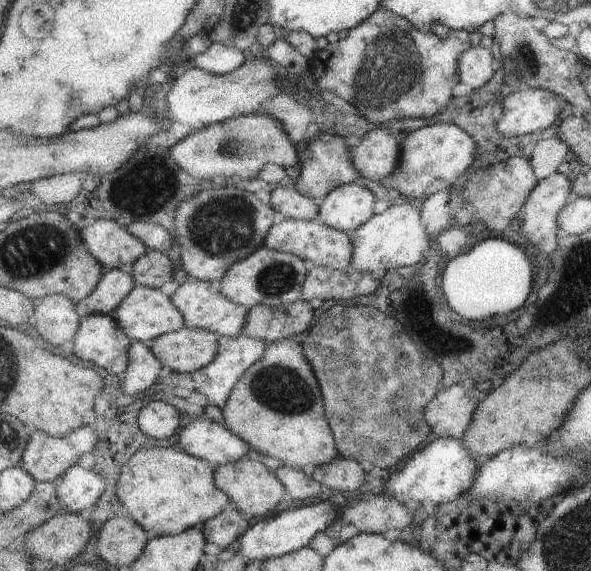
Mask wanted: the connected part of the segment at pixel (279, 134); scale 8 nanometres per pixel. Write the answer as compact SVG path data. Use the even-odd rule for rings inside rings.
M261 111L248 116L233 118L222 123L216 123L202 129L200 132L191 133L185 137L176 147L172 149L172 159L186 169L192 177L198 177L198 180L211 181L215 177L225 179L249 180L257 179L258 173L262 167L267 164L280 165L282 168L293 167L298 161L297 146L289 134L285 133L286 127L282 121L276 121L268 113Z

